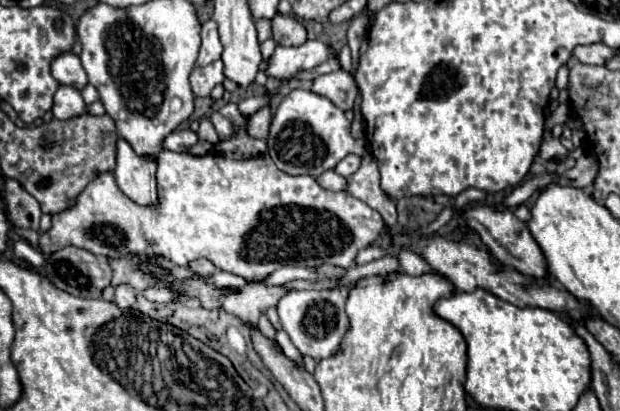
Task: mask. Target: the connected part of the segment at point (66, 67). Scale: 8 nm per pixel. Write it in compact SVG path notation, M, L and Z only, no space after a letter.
M63 53L63 55L55 57L51 71L53 71L53 77L61 85L69 85L77 91L81 91L87 85L87 73L81 65L81 59L75 53Z

